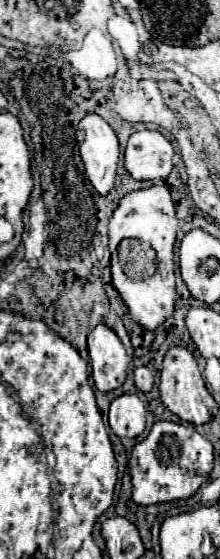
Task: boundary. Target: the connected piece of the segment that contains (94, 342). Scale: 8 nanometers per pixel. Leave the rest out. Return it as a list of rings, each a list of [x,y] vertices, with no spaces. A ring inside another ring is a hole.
[[[97,325],[87,335],[91,375],[99,391],[113,391],[125,383],[127,377],[127,353],[115,331],[105,325]]]

